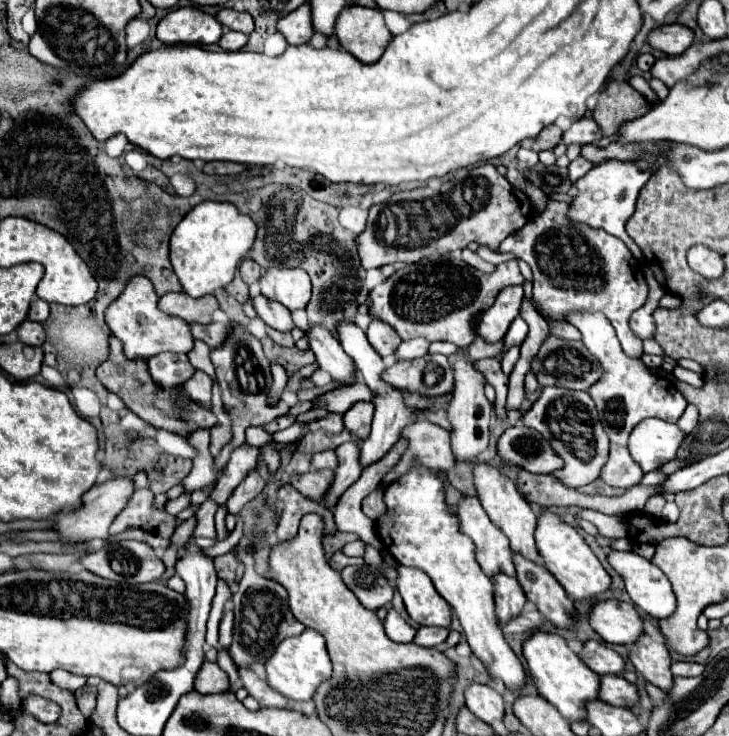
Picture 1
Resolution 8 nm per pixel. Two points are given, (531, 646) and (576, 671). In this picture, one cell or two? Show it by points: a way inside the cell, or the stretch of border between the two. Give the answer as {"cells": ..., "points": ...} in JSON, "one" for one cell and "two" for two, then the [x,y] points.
{"cells":"one","points":[[543,650],[574,673]]}

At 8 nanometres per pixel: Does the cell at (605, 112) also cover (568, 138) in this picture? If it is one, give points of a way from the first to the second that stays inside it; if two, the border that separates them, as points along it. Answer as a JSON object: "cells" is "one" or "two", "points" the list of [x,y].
{"cells":"two","points":[[591,115],[593,117],[593,120],[597,122],[598,127],[601,129],[601,132],[603,133],[604,137]]}

